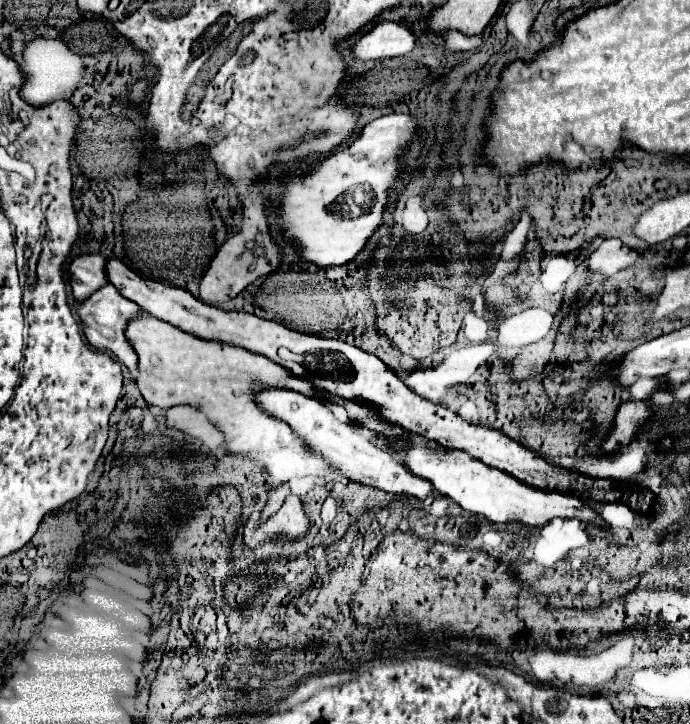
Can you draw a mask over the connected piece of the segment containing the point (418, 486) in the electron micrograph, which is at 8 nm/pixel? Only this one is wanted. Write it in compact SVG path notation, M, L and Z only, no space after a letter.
M268 388L264 392L258 392L256 398L258 398L258 406L262 410L266 410L274 418L290 424L292 430L312 448L312 452L320 454L334 468L338 468L338 474L348 476L354 482L390 492L390 494L408 494L418 500L424 500L426 496L430 496L434 492L434 488L428 480L406 472L406 468L402 464L398 464L398 460L390 452L378 448L366 430L358 430L354 426L350 428L348 422L340 422L334 416L330 406L326 406L318 400L312 400L312 398L306 398L298 392L286 392L286 390L278 390L278 388Z

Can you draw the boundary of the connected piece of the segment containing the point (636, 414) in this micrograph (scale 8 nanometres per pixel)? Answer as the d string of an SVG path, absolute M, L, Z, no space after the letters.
M630 400L624 402L616 414L616 424L612 434L606 438L606 442L602 444L602 448L606 452L616 450L622 444L630 444L636 438L638 426L642 426L650 416L650 408L648 402L638 402L638 400Z

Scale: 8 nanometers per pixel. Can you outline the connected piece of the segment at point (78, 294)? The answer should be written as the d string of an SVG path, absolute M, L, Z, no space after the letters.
M80 254L68 264L70 286L76 300L88 298L106 284L106 258L100 254Z

